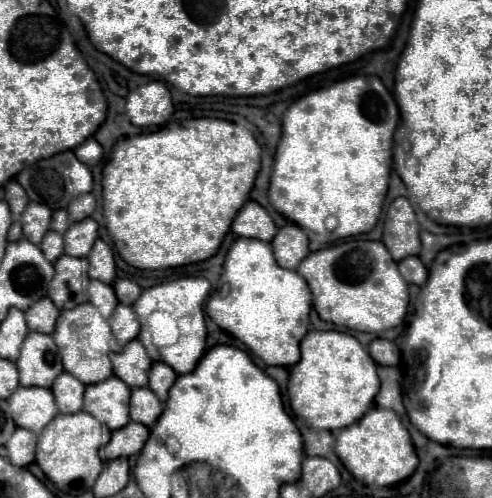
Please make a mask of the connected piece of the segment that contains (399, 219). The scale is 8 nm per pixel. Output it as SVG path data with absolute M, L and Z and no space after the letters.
M398 196L390 204L384 220L384 244L396 262L410 254L420 254L418 232L420 226L412 202L404 196Z

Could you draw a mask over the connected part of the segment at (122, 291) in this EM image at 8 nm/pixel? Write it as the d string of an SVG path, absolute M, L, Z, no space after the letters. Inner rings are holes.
M118 278L118 280L114 280L114 290L116 290L116 296L118 296L118 300L120 302L124 302L124 304L134 304L134 300L140 296L140 286L136 284L136 282L132 282L132 280L128 280L128 278Z

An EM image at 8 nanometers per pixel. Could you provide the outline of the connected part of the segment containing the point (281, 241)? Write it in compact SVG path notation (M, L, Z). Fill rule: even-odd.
M286 224L278 230L274 240L270 242L276 262L282 268L296 270L300 260L308 256L308 236L298 224Z

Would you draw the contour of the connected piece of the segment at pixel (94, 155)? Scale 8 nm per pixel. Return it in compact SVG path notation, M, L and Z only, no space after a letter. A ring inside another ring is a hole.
M90 136L90 140L86 140L86 144L80 144L76 150L74 150L76 158L82 160L84 164L89 166L97 165L103 158L103 149L96 138Z

